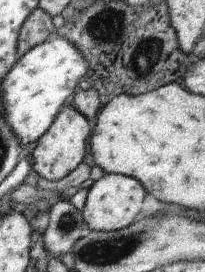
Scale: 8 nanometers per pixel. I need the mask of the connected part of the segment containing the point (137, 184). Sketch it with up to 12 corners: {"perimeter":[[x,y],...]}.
{"perimeter":[[105,174],[83,213],[92,231],[130,226],[146,204],[139,179]]}

